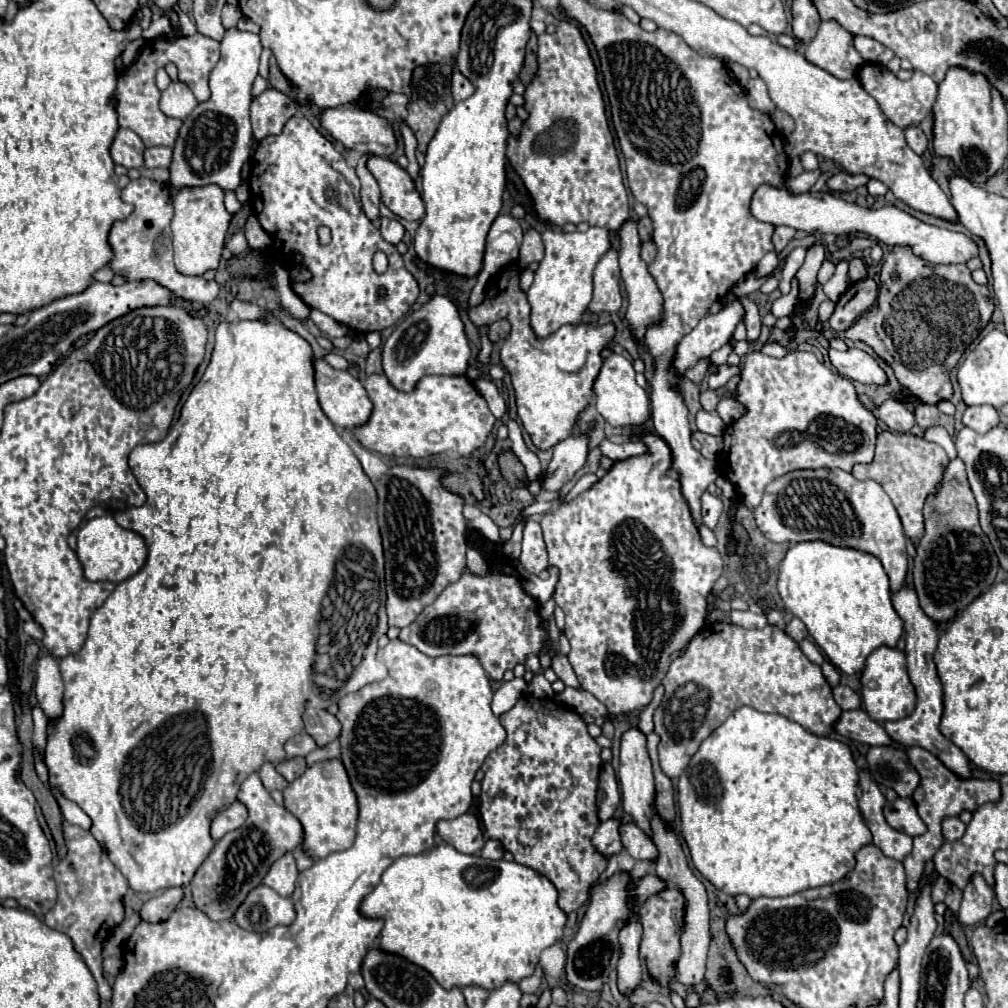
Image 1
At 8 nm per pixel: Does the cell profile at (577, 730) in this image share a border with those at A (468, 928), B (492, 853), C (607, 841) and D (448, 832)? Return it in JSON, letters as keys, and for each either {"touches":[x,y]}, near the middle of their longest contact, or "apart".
{"A":{"touches":[547,879]},"B":{"touches":[498,840]},"C":{"touches":[595,846]},"D":{"touches":[481,826]}}

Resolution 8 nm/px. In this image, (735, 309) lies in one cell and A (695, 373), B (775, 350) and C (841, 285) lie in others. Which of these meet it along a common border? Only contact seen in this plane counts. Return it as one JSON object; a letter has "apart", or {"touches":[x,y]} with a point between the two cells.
{"A":{"touches":[695,364]},"B":"apart","C":"apart"}

